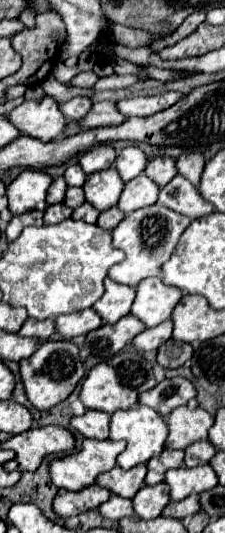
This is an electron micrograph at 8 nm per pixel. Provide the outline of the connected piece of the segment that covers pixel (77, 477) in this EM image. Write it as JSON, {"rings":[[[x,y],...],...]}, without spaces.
{"rings":[[[85,439],[83,449],[49,463],[53,485],[65,491],[81,491],[95,483],[99,473],[115,467],[117,455],[125,449],[125,441]]]}

